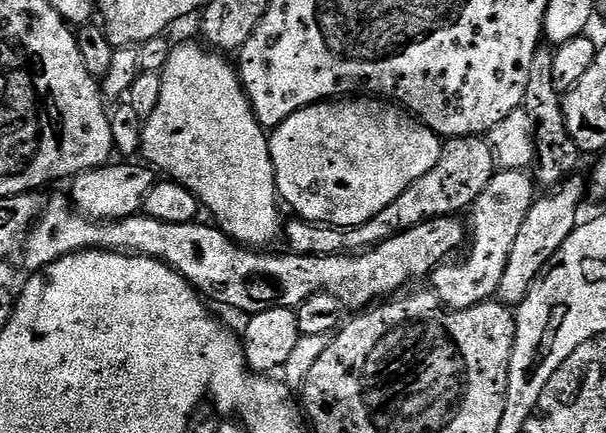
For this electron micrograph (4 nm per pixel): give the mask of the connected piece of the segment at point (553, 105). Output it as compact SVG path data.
M548 44L538 45L535 59L531 59L531 76L527 79L525 92L525 109L531 117L534 128L535 177L545 187L556 187L567 177L578 172L577 164L583 158L583 150L571 139L571 131L565 126L563 115L563 93L555 87L555 67L553 66L554 50Z

